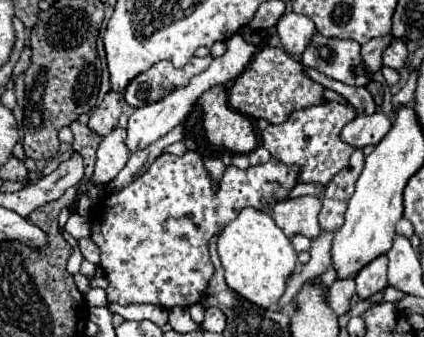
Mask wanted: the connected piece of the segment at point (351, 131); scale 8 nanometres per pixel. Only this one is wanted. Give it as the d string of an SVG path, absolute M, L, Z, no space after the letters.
M383 113L357 115L351 123L347 123L341 129L339 137L351 147L363 149L365 145L377 145L387 135L389 129L391 129L391 121Z

